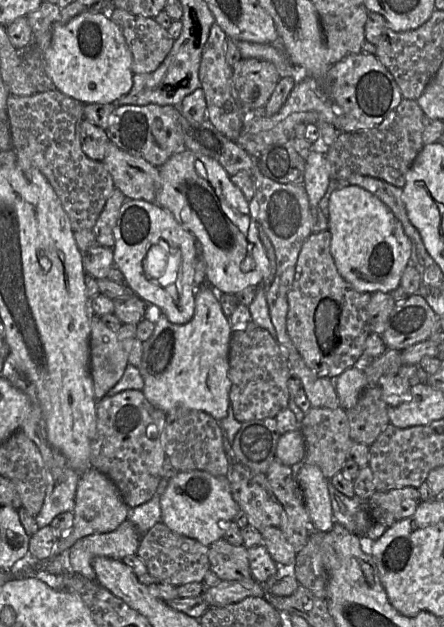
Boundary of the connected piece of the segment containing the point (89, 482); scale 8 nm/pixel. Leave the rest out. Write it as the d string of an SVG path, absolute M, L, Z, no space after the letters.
M90 467L80 474L77 484L73 526L64 536L59 537L50 556L61 554L87 535L113 532L127 520L129 508L114 482L96 468Z

